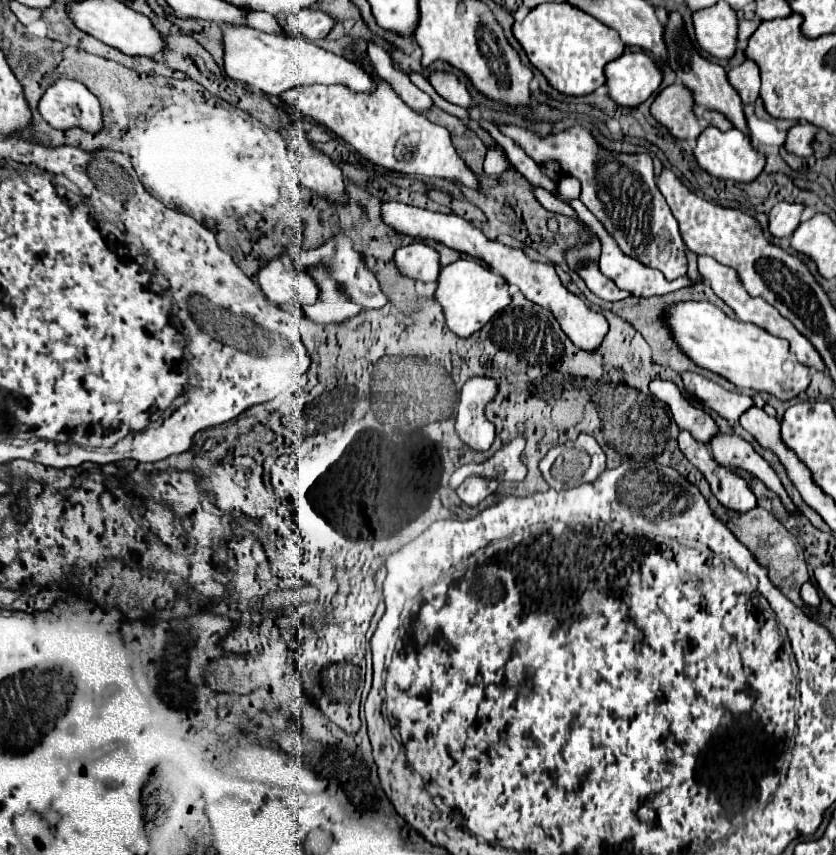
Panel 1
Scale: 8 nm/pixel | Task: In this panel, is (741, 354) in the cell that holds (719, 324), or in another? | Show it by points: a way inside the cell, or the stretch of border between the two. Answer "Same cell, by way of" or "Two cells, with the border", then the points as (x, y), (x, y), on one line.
Same cell, by way of (719, 336), (739, 356)

